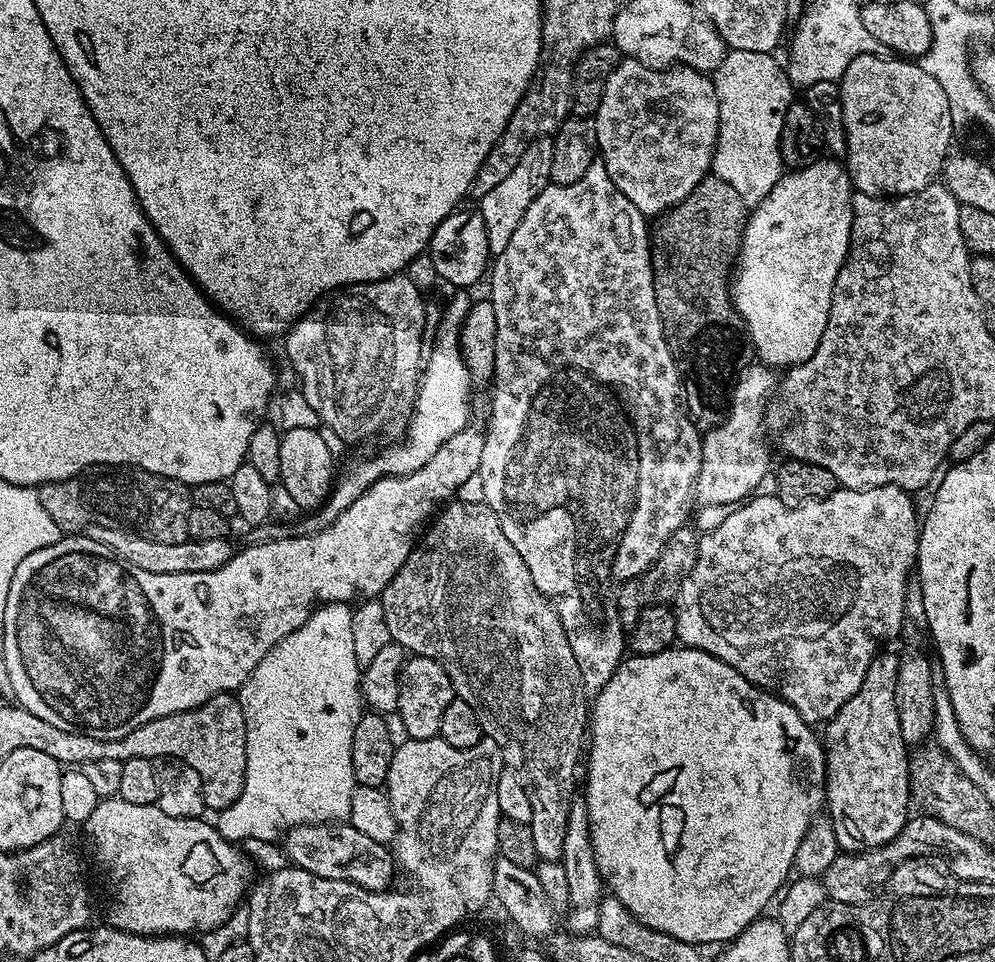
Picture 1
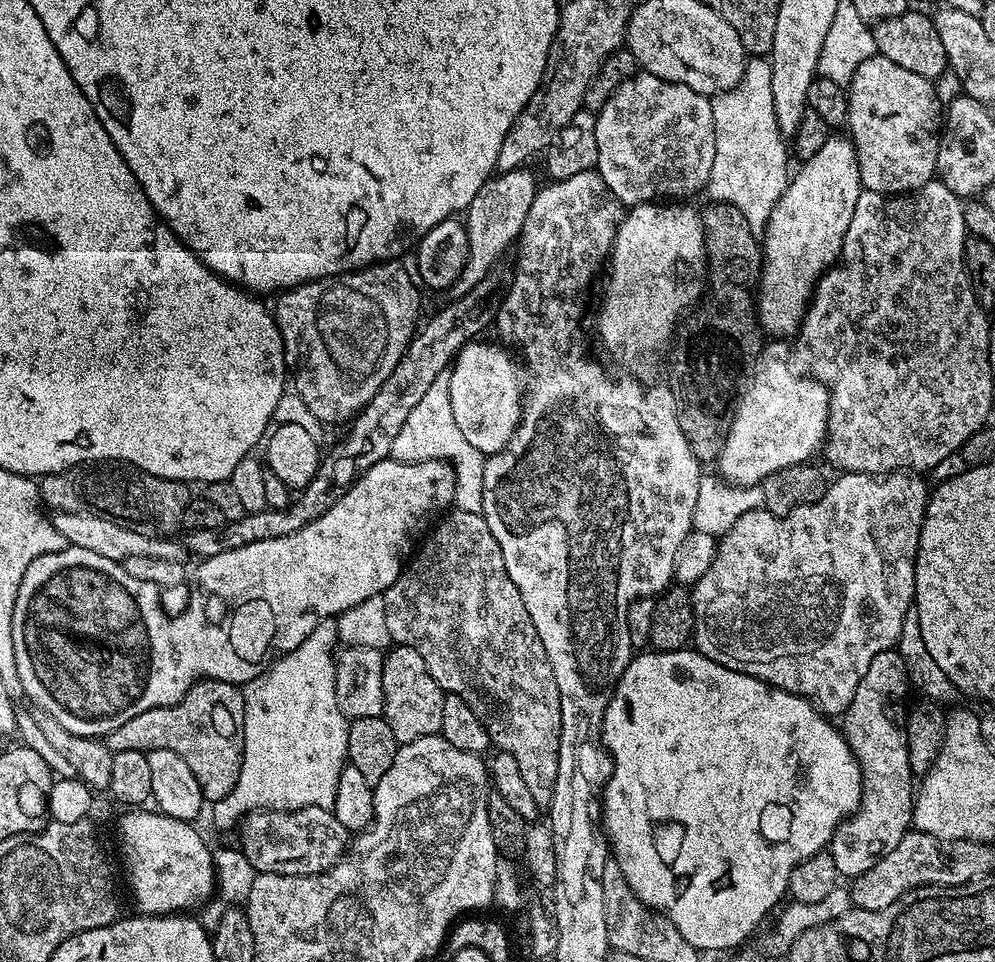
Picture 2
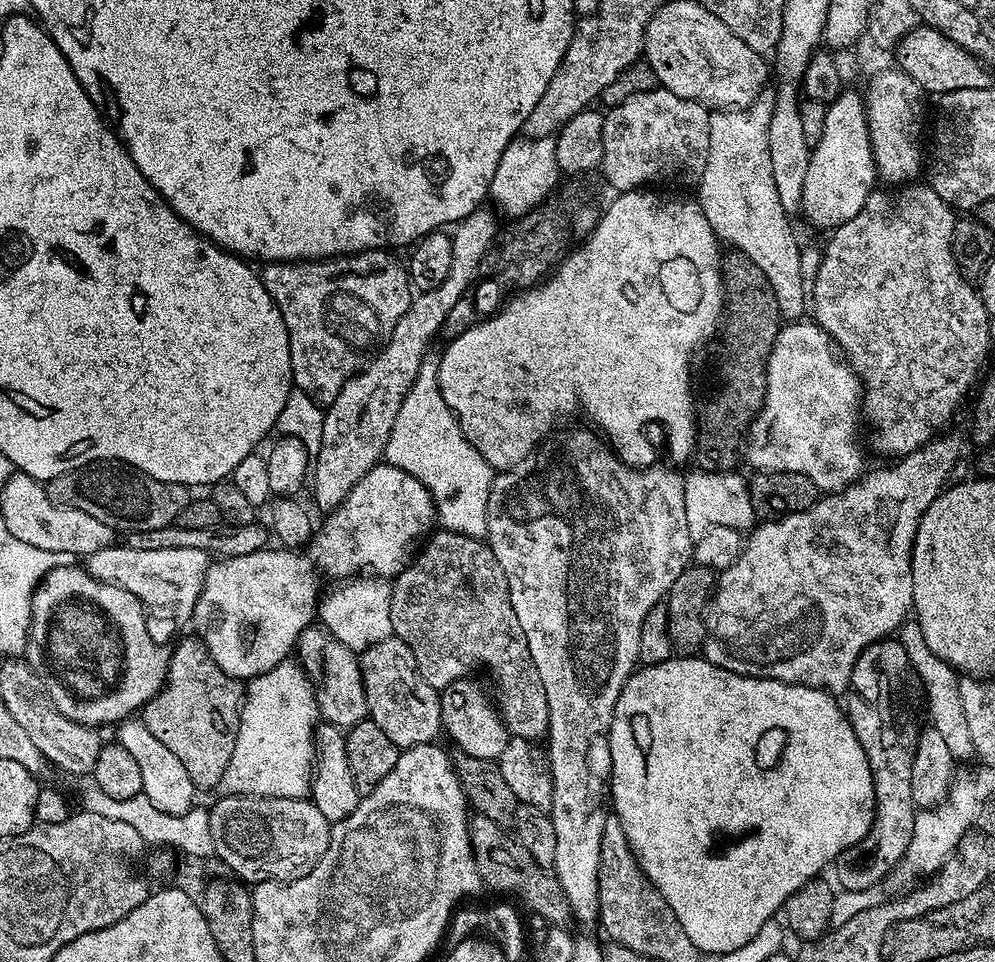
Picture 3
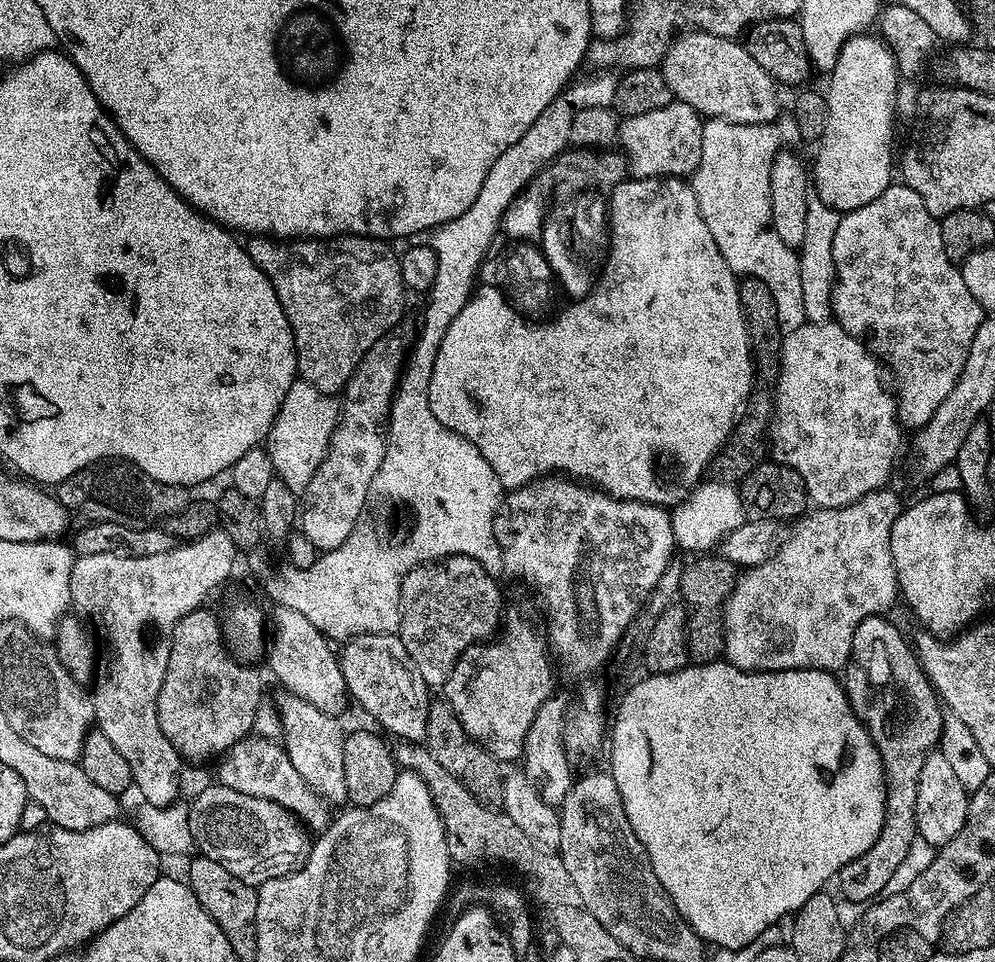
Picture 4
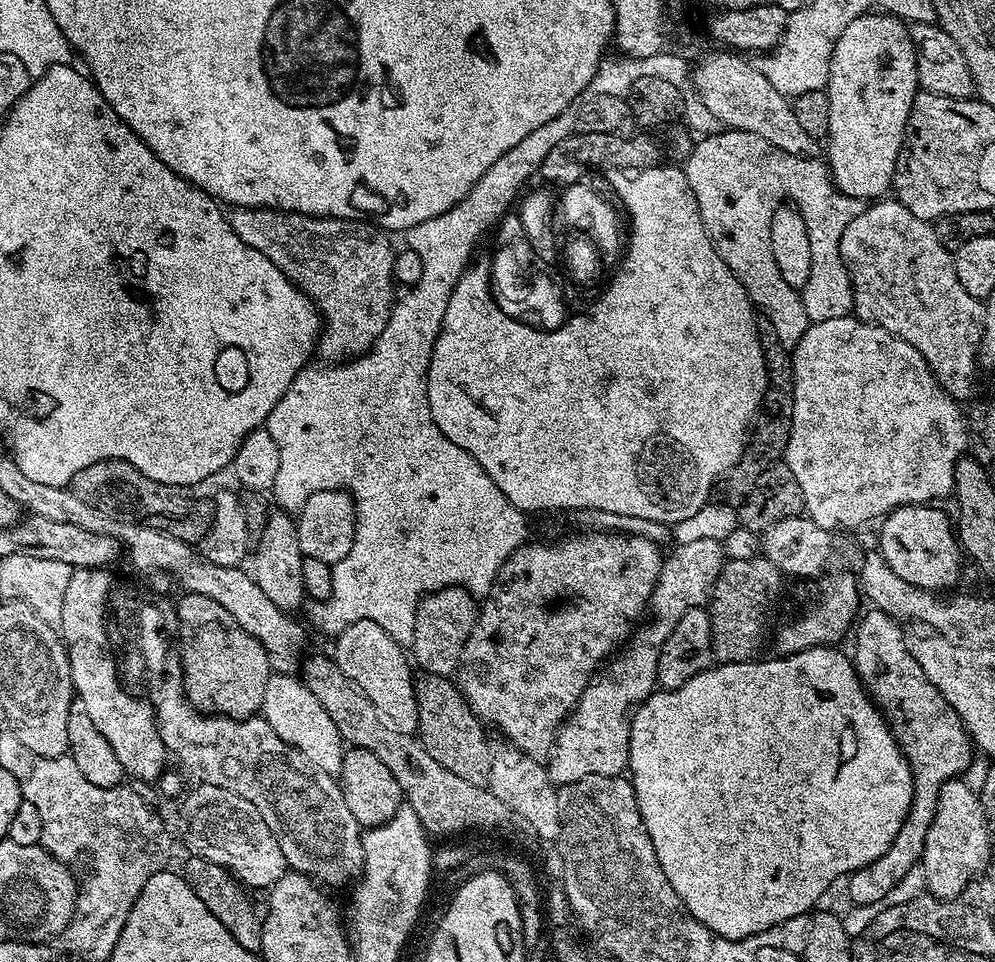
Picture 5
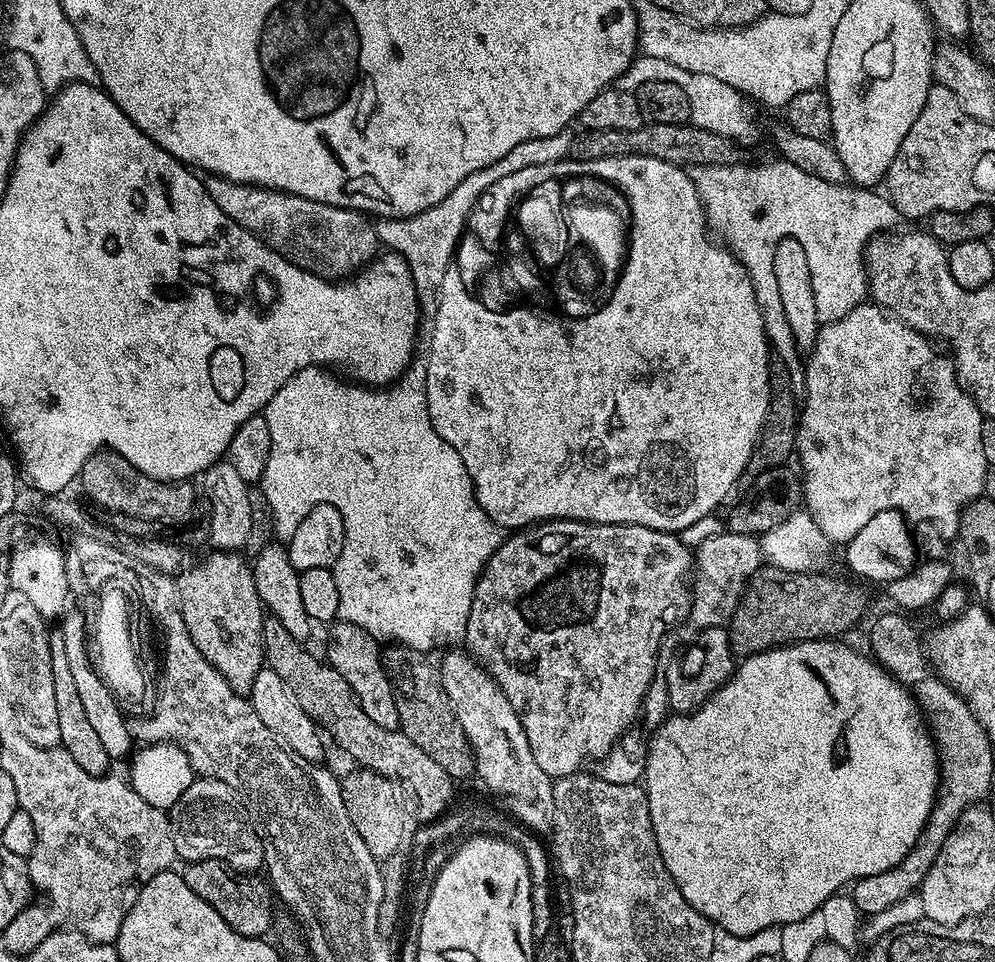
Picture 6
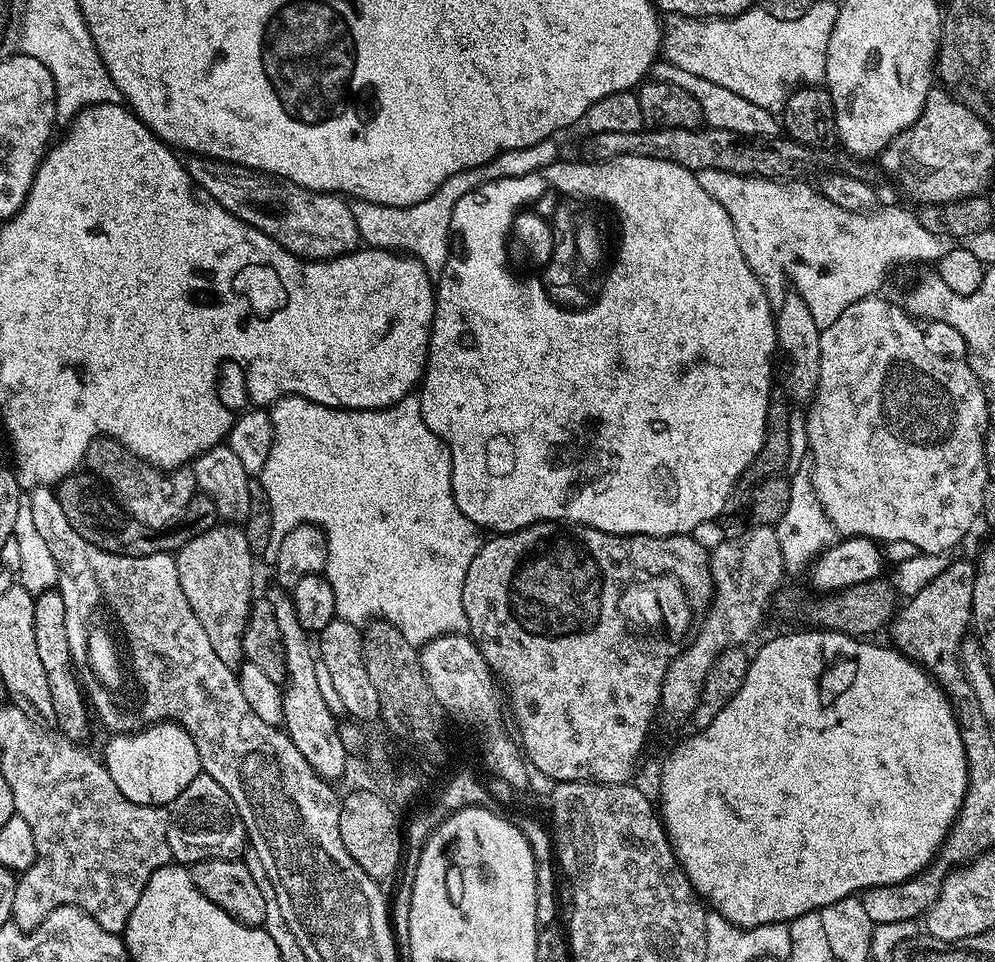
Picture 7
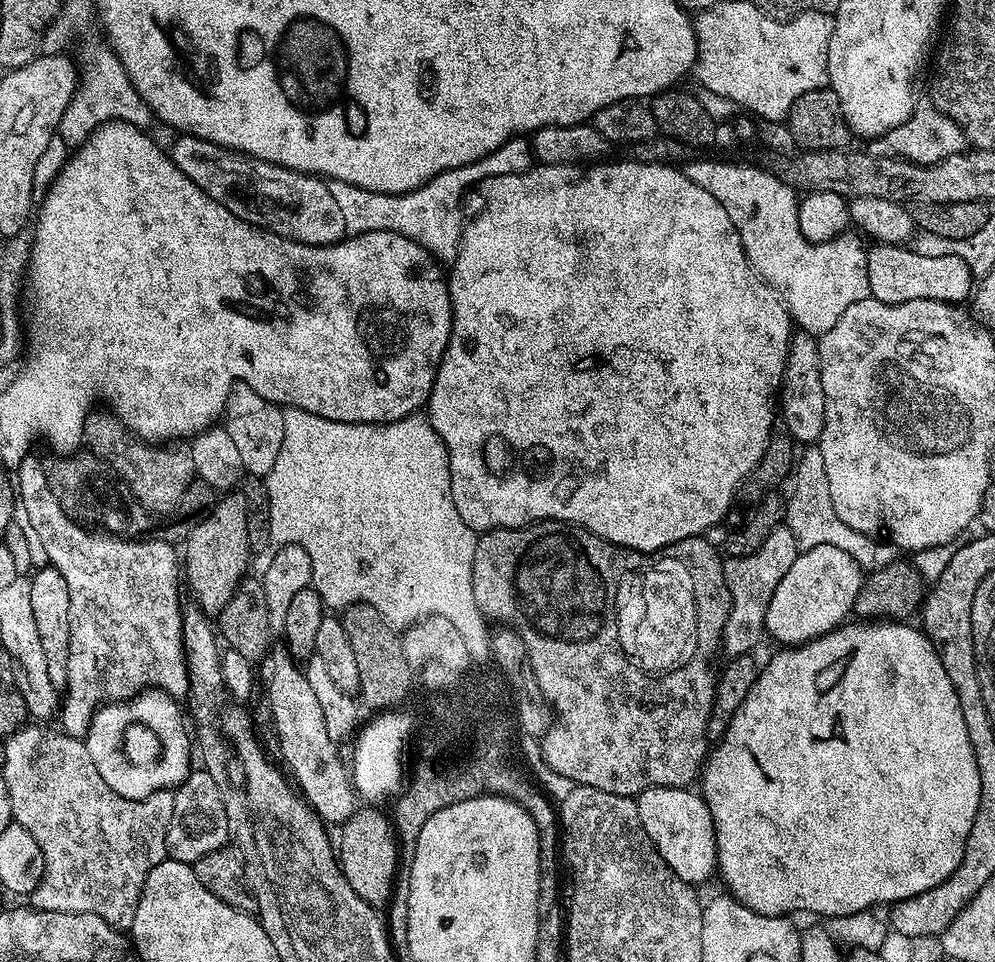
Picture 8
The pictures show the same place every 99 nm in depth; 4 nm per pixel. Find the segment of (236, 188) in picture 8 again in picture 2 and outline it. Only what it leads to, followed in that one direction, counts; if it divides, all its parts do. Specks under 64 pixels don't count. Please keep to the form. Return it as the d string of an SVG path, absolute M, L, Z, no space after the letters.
M388 262L383 266L361 268L358 272L344 272L341 276L313 280L310 284L299 284L275 297L274 315L282 334L284 355L287 363L296 367L294 390L302 402L310 406L310 414L314 414L321 425L328 426L335 420L348 422L355 418L374 398L374 394L384 387L386 378L390 378L394 366L398 366L408 349L408 341L417 331L421 319L421 289L413 273L409 269L408 273L398 265Z

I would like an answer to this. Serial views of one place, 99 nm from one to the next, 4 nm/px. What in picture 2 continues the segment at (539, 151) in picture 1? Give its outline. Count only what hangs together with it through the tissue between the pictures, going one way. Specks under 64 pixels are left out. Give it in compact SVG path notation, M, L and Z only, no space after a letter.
M523 167L500 172L486 181L478 194L474 194L474 202L470 202L466 210L468 257L463 274L450 289L453 297L465 296L470 289L478 286L482 278L493 275L495 268L492 267L499 262L500 255L519 241L526 214L530 214L530 202L534 202L538 191L538 183L528 171L527 167Z

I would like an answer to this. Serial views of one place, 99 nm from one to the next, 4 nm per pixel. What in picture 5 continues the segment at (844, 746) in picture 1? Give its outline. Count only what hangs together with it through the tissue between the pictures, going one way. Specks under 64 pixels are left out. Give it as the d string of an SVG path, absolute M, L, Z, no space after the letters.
M868 611L859 617L855 625L856 649L850 652L850 659L856 665L860 685L884 715L884 720L896 739L896 745L900 747L900 753L910 766L914 799L912 810L902 822L902 830L898 830L898 838L890 844L890 850L886 850L882 858L847 877L848 896L856 906L883 905L886 894L890 894L890 890L894 890L894 886L906 878L911 868L921 863L926 834L934 822L940 787L953 779L954 774L963 774L974 761L972 737L962 718L958 718L946 698L942 698L926 674L922 674L922 666L914 662L904 641L904 631L886 613Z

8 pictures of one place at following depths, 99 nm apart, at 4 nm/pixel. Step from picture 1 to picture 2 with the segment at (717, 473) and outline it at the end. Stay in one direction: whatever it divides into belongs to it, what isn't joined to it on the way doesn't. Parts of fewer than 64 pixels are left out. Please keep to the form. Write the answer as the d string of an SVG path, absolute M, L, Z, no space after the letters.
M776 338L761 348L760 357L750 373L752 381L736 404L736 417L718 461L719 475L730 484L761 485L770 474L786 466L809 463L813 459L812 455L815 452L817 455L823 449L828 435L828 388L807 374L795 376L788 365L788 348L784 344L787 343L783 339Z

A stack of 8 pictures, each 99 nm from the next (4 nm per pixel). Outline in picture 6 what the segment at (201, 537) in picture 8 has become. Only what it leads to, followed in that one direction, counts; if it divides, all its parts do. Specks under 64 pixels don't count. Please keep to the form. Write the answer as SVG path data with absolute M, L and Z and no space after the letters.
M212 550L209 553L209 556L202 557L197 564L189 563L175 577L182 622L186 622L190 638L194 638L194 646L198 646L206 662L210 662L210 666L214 666L214 670L218 670L218 674L226 678L232 691L248 694L254 686L255 675L260 668L265 667L262 626L266 609L258 598L258 590L254 586L252 569L247 559L244 561L240 554L232 550Z

